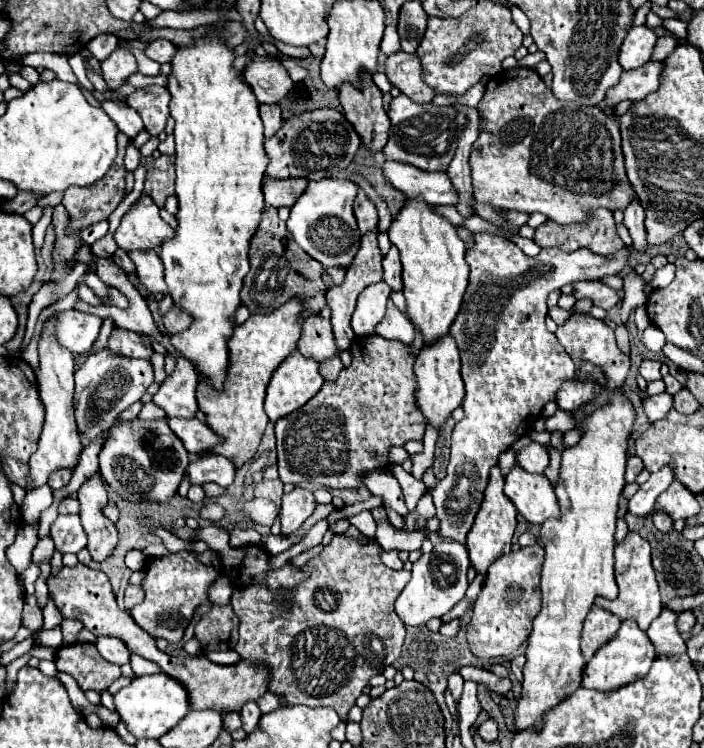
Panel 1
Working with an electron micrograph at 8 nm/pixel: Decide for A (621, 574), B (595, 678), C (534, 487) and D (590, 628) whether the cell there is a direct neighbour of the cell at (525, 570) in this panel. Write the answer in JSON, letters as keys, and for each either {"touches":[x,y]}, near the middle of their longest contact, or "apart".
{"A":"apart","B":"apart","C":"apart","D":"apart"}

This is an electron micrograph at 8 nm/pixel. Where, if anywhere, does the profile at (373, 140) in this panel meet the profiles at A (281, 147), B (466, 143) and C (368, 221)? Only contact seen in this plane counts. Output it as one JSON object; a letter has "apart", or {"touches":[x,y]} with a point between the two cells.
{"A":{"touches":[353,128]},"B":"apart","C":"apart"}

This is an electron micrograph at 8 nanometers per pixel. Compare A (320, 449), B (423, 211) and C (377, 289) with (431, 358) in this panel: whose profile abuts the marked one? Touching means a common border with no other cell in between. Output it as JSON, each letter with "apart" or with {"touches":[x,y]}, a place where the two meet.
{"A":{"touches":[416,391]},"B":{"touches":[437,339]},"C":"apart"}

